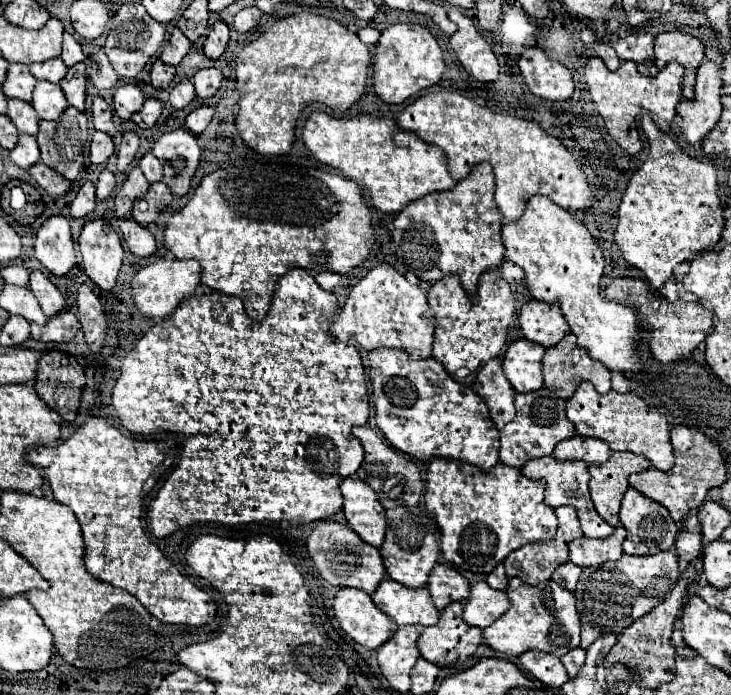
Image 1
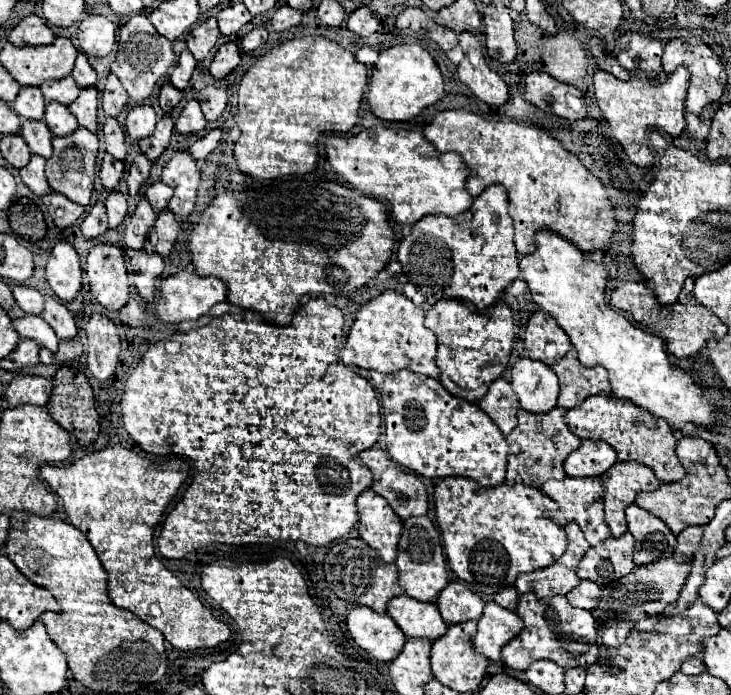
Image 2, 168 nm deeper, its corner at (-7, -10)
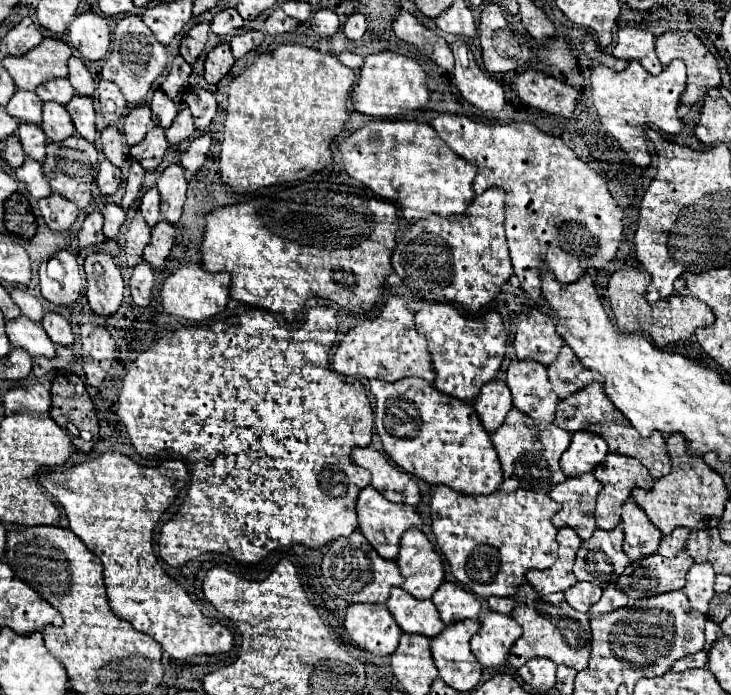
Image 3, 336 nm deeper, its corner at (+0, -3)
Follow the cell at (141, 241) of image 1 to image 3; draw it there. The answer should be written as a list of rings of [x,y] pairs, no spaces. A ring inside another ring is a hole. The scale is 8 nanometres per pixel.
[[[145,261],[135,265],[133,267],[133,275],[129,279],[129,289],[131,289],[131,297],[133,297],[135,305],[147,307],[151,303],[151,299],[153,299],[153,285],[155,285],[153,269],[149,265],[145,265]]]

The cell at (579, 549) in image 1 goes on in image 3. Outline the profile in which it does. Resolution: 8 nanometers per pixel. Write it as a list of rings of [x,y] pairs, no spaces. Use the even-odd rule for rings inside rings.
[[[615,527],[611,531],[595,529],[591,539],[581,543],[573,573],[579,581],[589,581],[597,587],[607,587],[617,581],[617,577],[629,565],[623,549],[623,529]]]

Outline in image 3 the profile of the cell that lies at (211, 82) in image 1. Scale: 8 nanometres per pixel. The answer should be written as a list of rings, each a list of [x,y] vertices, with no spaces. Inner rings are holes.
[[[193,89],[187,95],[187,107],[189,107],[191,115],[193,115],[195,127],[203,131],[211,123],[211,119],[215,117],[217,101],[215,101],[213,93],[209,93],[205,89]]]

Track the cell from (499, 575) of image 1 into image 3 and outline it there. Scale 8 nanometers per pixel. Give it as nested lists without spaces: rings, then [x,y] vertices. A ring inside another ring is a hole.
[[[489,597],[487,605],[495,613],[511,613],[515,607],[515,601],[513,597]]]

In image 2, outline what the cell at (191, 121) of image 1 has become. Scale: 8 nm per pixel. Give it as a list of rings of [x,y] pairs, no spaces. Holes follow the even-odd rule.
[[[212,128],[210,132],[206,132],[202,138],[198,138],[192,146],[190,146],[190,154],[196,158],[196,160],[204,160],[214,148],[216,144],[220,142],[220,136],[222,136],[222,128]]]

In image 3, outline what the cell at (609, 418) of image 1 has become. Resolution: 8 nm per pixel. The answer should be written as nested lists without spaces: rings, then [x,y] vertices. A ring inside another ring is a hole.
[[[593,383],[587,385],[585,389],[577,391],[571,397],[565,397],[557,403],[557,415],[555,415],[555,425],[563,431],[569,433],[577,433],[581,429],[593,429],[597,435],[601,435],[611,453],[619,453],[619,455],[627,455],[627,457],[635,457],[641,465],[645,465],[651,473],[653,479],[661,479],[663,475],[667,475],[671,471],[671,461],[665,449],[665,437],[663,433],[653,433],[651,437],[641,437],[633,425],[627,421],[627,417],[609,401],[609,397],[603,391],[601,383]]]

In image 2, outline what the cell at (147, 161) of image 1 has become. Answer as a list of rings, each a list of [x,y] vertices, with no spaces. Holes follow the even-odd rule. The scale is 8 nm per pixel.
[[[156,180],[156,182],[152,182],[152,184],[146,188],[146,198],[150,200],[150,204],[152,204],[152,208],[154,208],[156,214],[162,212],[162,210],[166,210],[168,200],[172,198],[172,194],[174,194],[172,186],[164,184],[162,180]]]

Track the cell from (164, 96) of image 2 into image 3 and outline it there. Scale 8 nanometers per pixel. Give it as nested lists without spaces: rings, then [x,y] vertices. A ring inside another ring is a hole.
[[[157,89],[151,99],[151,113],[153,113],[153,123],[167,129],[167,127],[171,127],[175,115],[177,115],[177,107],[171,99],[165,97],[165,93],[161,89]]]

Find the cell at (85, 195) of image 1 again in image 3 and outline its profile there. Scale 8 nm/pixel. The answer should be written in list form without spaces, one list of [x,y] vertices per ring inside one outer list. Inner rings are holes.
[[[93,211],[91,215],[85,217],[81,233],[79,233],[79,247],[89,249],[97,243],[103,243],[103,215],[99,211]]]

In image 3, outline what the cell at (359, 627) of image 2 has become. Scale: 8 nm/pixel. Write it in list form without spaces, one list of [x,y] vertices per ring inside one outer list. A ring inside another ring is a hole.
[[[383,603],[351,605],[345,615],[345,629],[359,647],[373,655],[391,655],[401,637],[401,629],[397,629],[393,615]]]

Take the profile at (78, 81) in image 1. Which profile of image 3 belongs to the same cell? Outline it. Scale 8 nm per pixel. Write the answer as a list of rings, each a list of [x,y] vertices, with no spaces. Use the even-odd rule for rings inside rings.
[[[73,97],[73,101],[69,101],[67,111],[75,123],[77,133],[87,139],[89,143],[95,143],[95,109],[93,109],[93,101],[89,97]]]

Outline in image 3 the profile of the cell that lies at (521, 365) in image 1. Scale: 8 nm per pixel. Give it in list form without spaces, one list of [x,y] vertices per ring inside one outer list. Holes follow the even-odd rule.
[[[513,361],[507,369],[507,385],[515,409],[535,421],[553,423],[559,397],[549,385],[545,365],[537,365],[537,361]]]

